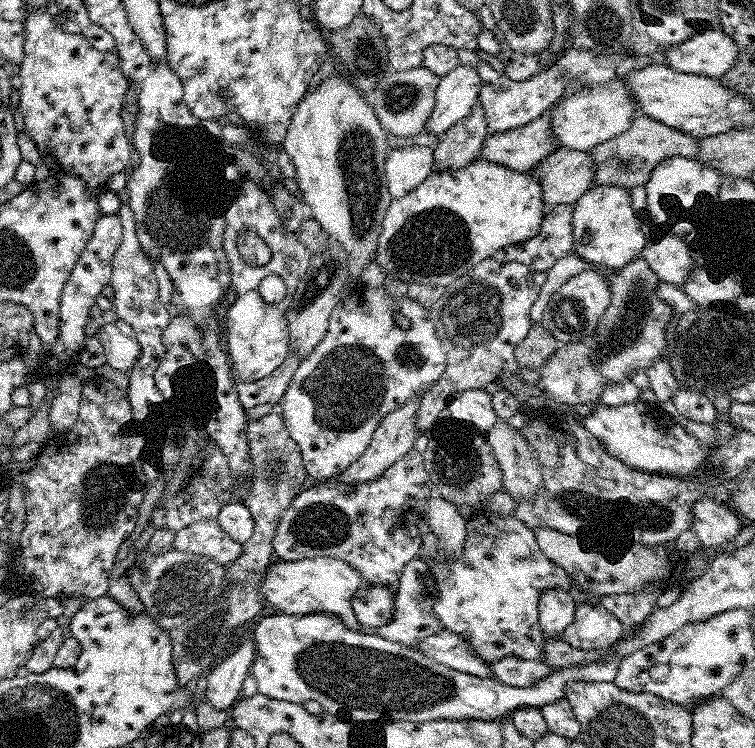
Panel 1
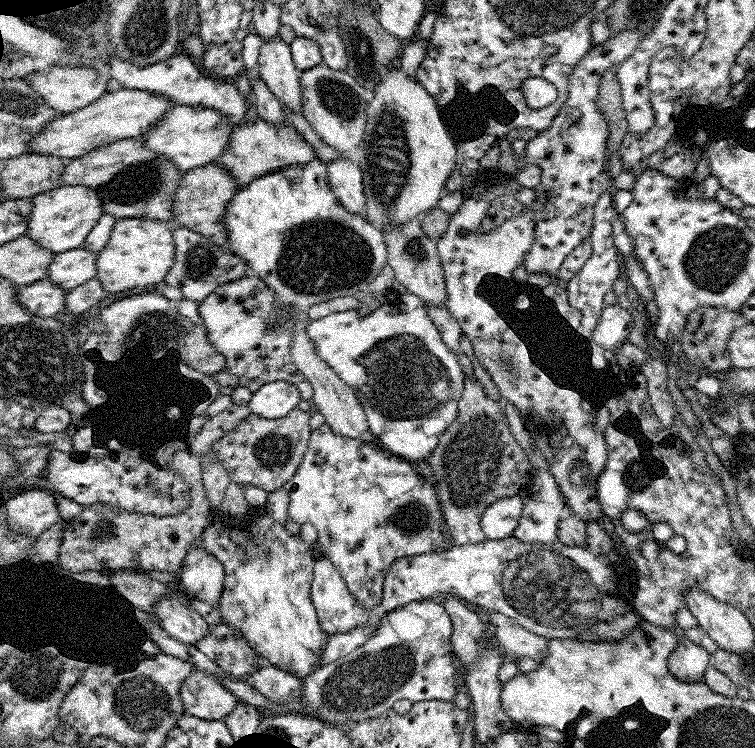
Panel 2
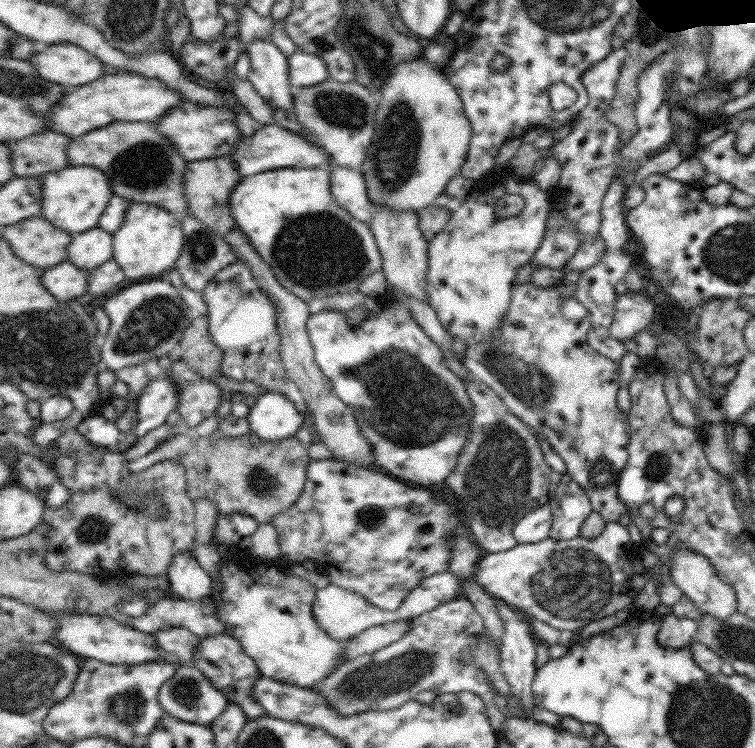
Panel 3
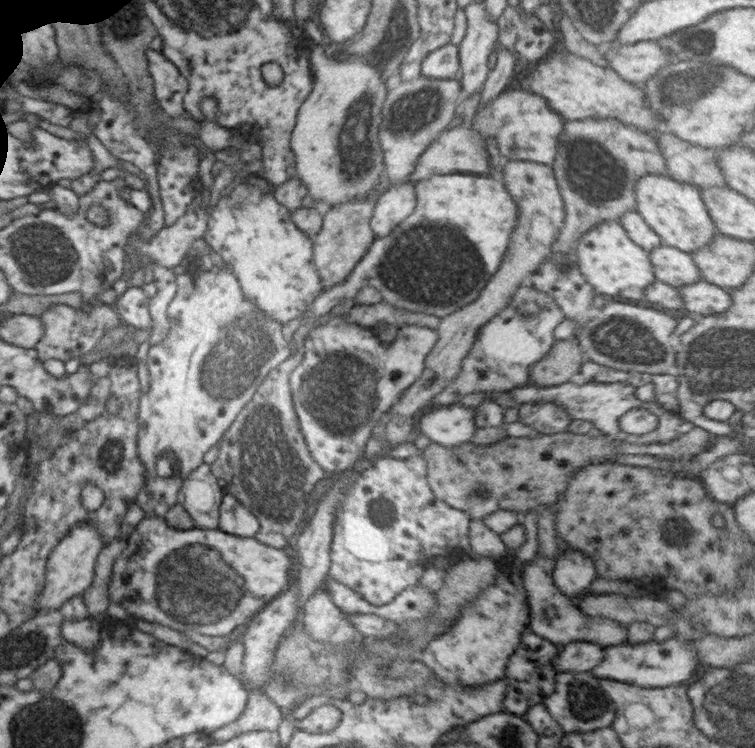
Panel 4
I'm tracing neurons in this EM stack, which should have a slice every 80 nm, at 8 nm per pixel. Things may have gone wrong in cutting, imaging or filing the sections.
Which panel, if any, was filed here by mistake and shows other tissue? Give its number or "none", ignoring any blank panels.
none

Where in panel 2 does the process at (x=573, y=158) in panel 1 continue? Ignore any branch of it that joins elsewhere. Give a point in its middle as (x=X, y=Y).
(x=202, y=198)

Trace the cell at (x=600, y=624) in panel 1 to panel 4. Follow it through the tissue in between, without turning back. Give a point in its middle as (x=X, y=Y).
(x=579, y=657)

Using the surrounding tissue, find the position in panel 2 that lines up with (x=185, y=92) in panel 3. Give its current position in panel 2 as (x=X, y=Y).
(x=194, y=92)

